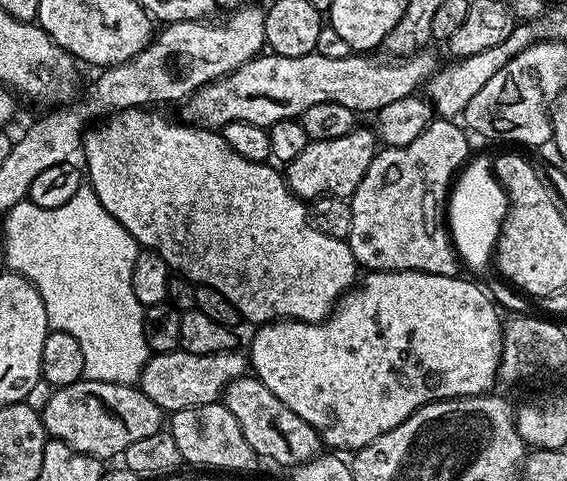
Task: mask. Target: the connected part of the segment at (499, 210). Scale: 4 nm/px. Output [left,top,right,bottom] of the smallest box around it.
[446,155,508,272]

